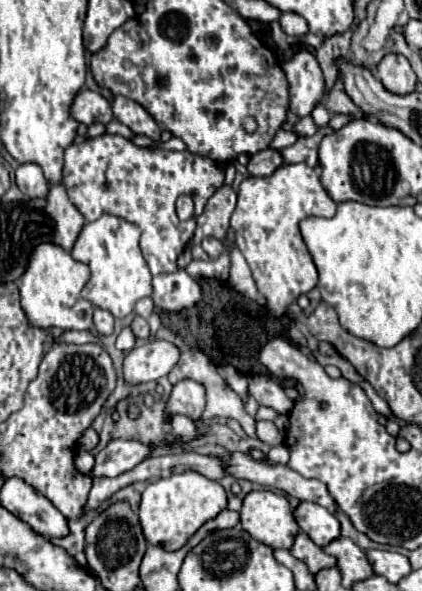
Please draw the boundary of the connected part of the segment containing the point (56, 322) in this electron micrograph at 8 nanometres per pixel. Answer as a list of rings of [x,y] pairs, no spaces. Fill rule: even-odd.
[[[55,243],[37,245],[25,267],[25,273],[17,281],[21,293],[21,307],[31,325],[41,329],[79,329],[87,331],[93,327],[93,305],[81,297],[81,289],[89,281],[89,267],[81,261],[75,261],[71,253]]]

